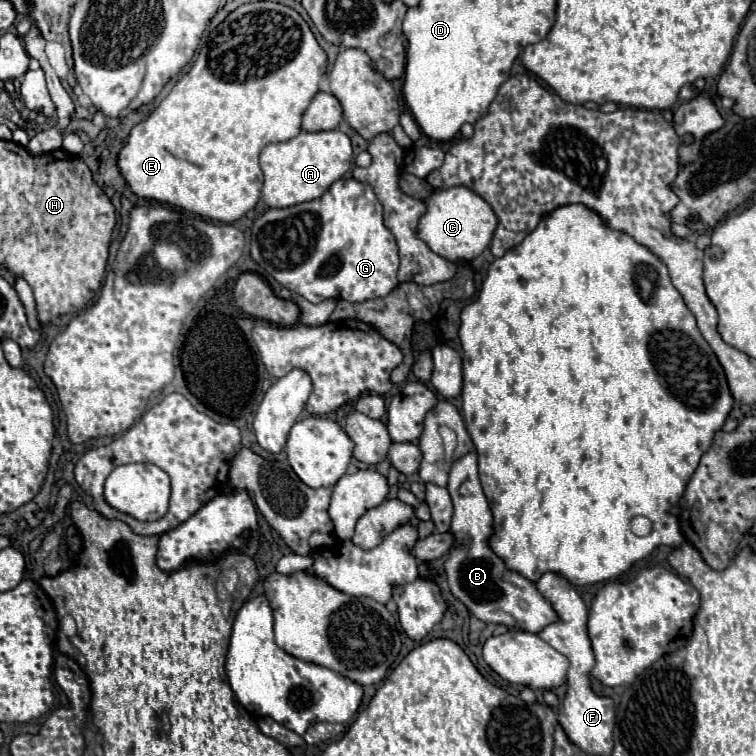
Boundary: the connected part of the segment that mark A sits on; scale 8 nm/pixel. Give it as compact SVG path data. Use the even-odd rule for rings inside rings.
M303 130L287 142L267 144L261 152L261 170L265 174L263 202L269 208L289 208L301 202L315 200L351 168L351 160L353 160L351 140L341 130L329 132Z

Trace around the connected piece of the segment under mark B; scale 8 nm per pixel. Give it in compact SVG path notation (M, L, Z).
M469 452L453 462L449 472L447 490L453 498L455 514L451 522L451 532L455 532L457 546L453 548L445 560L447 582L451 594L461 600L469 612L491 624L503 624L507 628L517 628L523 632L539 634L545 626L557 622L557 612L553 606L541 596L537 586L517 572L507 570L503 560L499 560L491 548L487 548L487 536L491 536L491 510L487 498L483 496L479 472L477 472L477 454Z

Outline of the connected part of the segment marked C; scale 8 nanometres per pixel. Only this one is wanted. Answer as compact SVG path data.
M453 186L453 188L447 188L447 190L433 190L429 198L425 198L425 214L419 218L419 224L417 224L417 236L435 252L435 254L441 254L443 258L451 260L451 262L469 262L473 260L475 256L479 256L489 244L491 244L491 238L493 238L493 232L497 228L497 216L495 212L491 210L491 206L479 196L475 194L471 188L467 186Z

